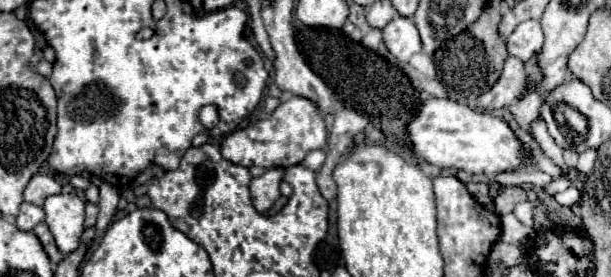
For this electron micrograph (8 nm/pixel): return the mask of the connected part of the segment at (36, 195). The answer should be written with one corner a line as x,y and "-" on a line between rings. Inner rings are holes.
37,173
31,177
23,195
25,195
25,201
35,203
35,205
43,205
45,199
55,193
61,193
61,183
57,183
53,175

